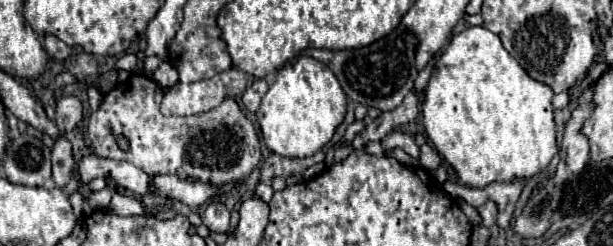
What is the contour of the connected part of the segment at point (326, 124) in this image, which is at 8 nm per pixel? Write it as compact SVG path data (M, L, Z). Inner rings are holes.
M300 55L296 63L284 65L274 85L262 97L262 105L256 113L262 139L270 151L284 157L308 157L320 151L334 135L336 127L344 121L346 115L346 95L322 61L312 59L310 55Z

